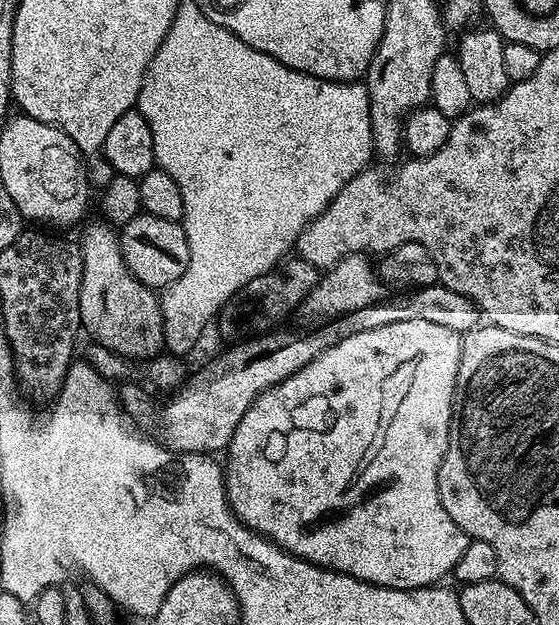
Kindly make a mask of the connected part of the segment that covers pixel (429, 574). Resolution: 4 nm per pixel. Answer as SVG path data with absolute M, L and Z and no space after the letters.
M393 322L389 326L377 326L377 330L365 330L361 334L338 340L333 346L317 354L311 362L301 366L292 376L266 388L245 410L225 449L227 464L225 460L223 487L227 491L227 505L239 523L252 528L258 536L271 541L283 551L290 552L292 556L308 560L318 568L329 568L366 584L374 584L377 588L430 588L438 585L442 576L450 577L457 566L457 558L465 554L469 539L461 526L457 526L457 522L453 522L453 518L445 514L445 506L441 506L439 497L439 471L447 453L462 345L463 337L460 333L448 330L445 326L437 326L437 322Z

